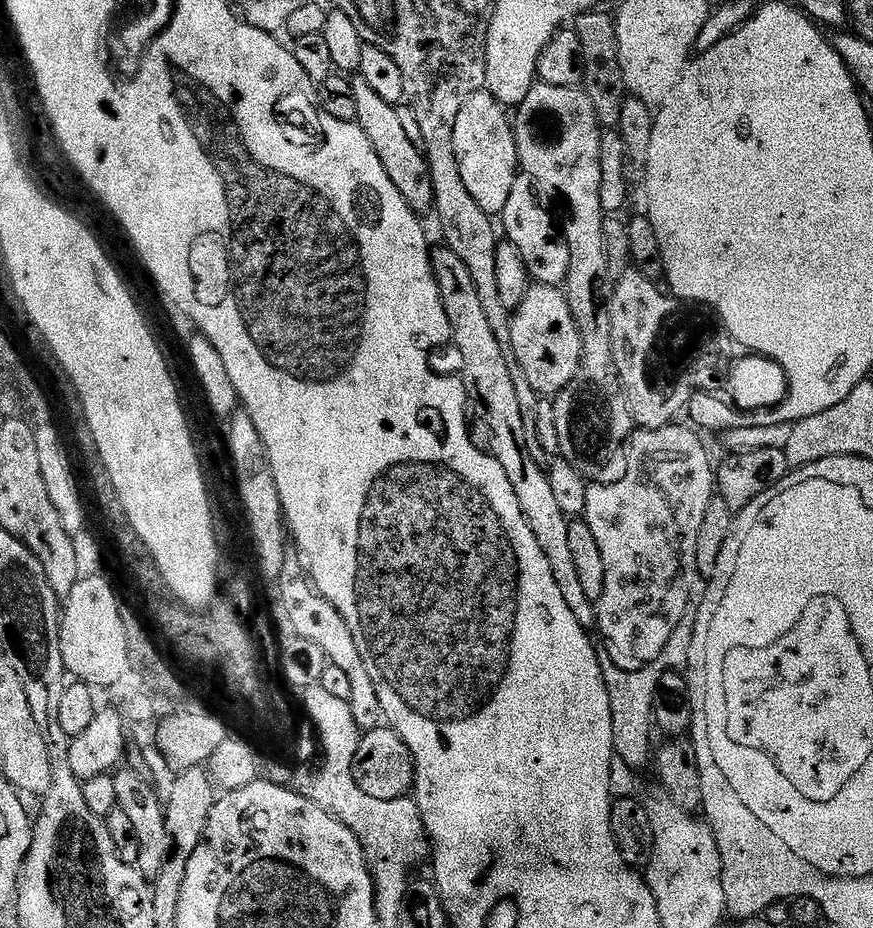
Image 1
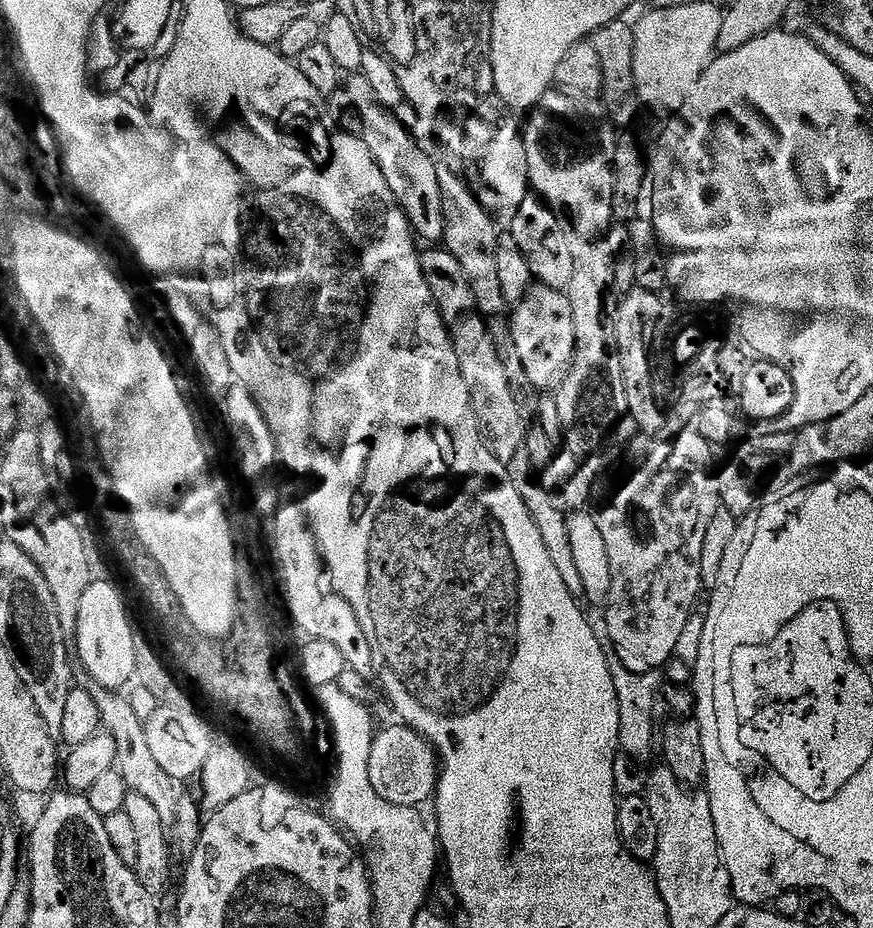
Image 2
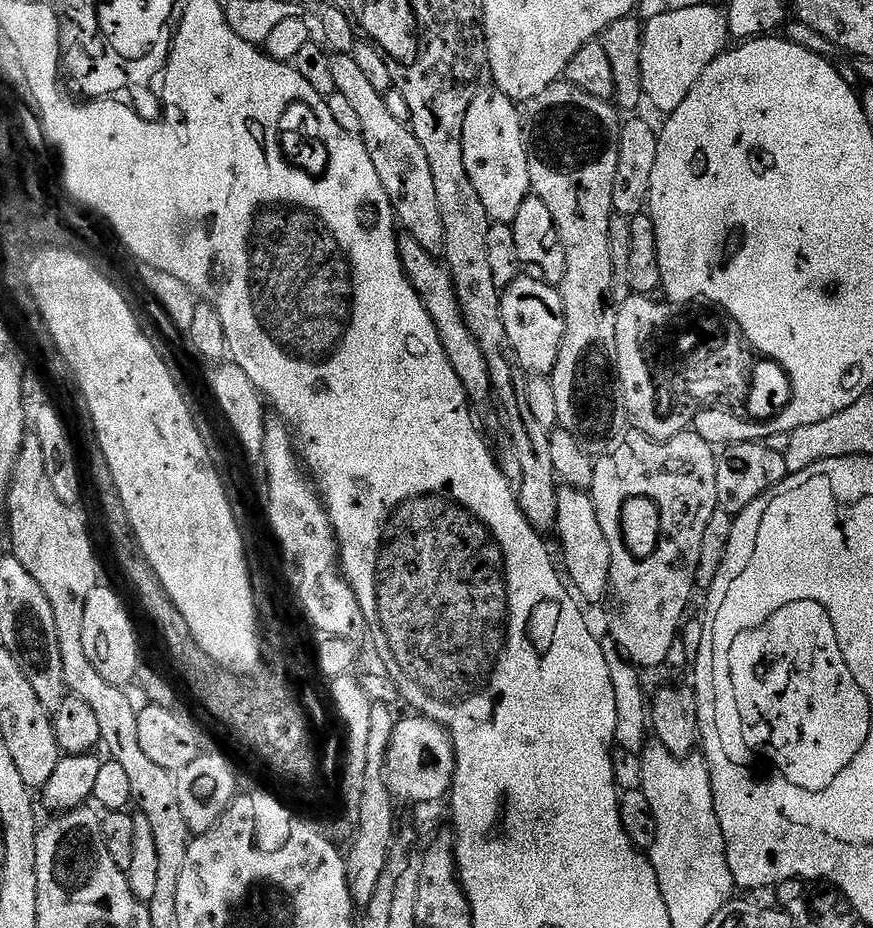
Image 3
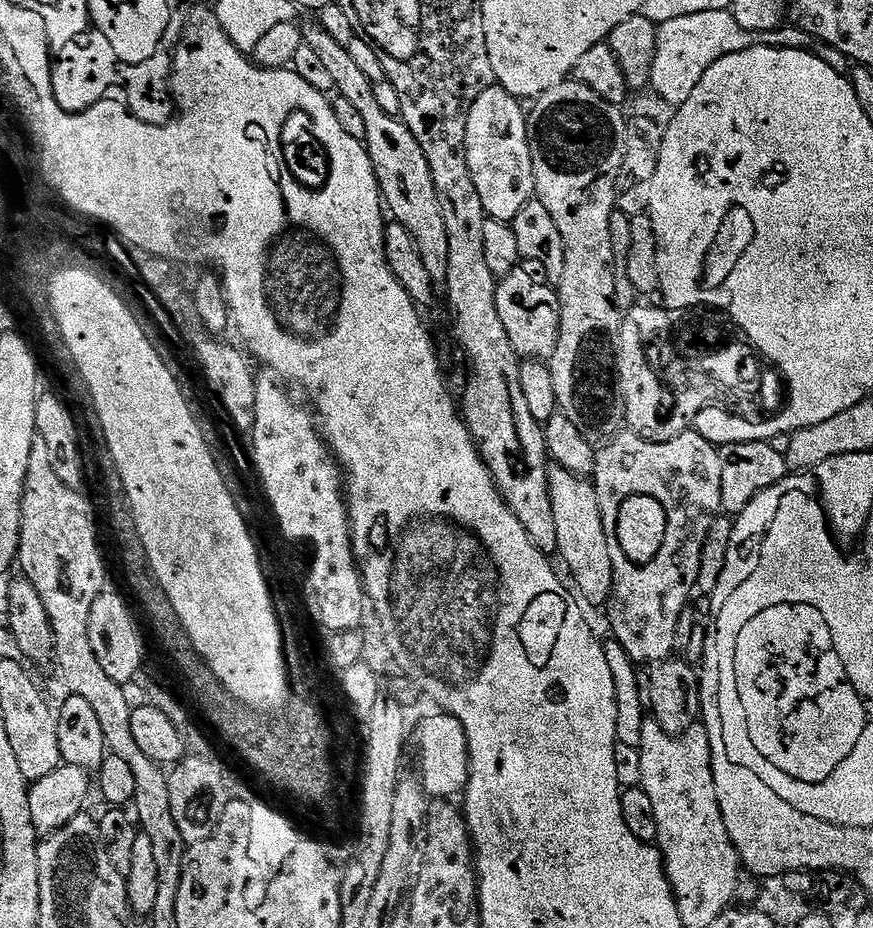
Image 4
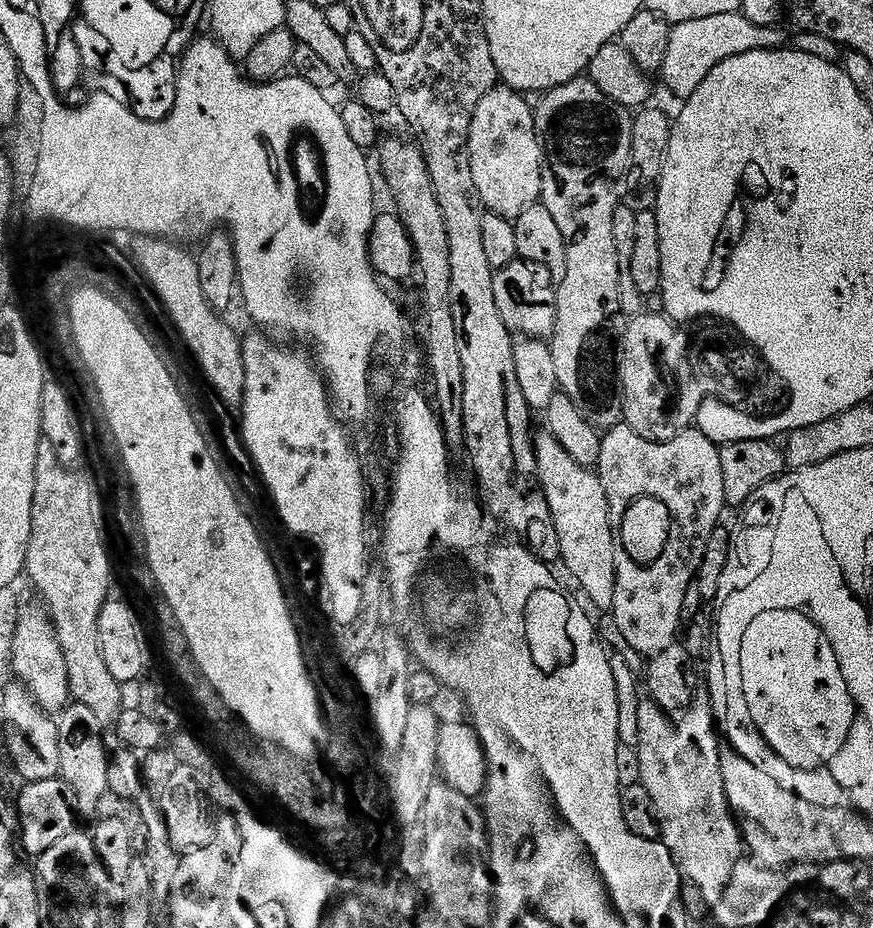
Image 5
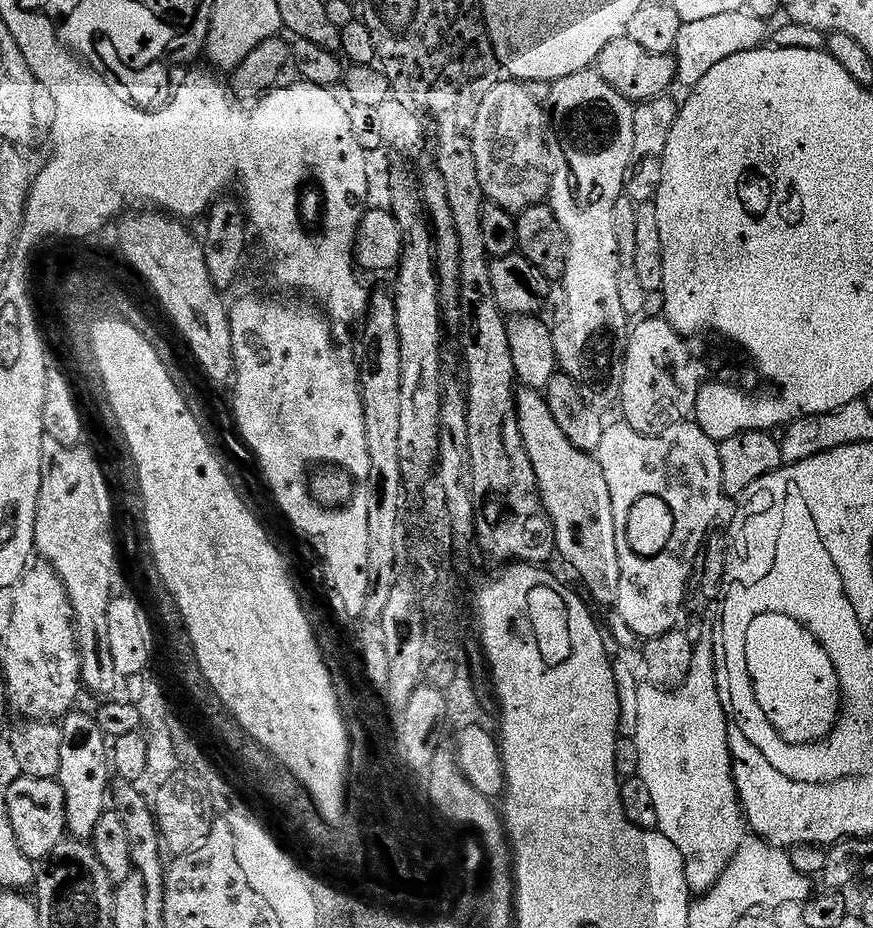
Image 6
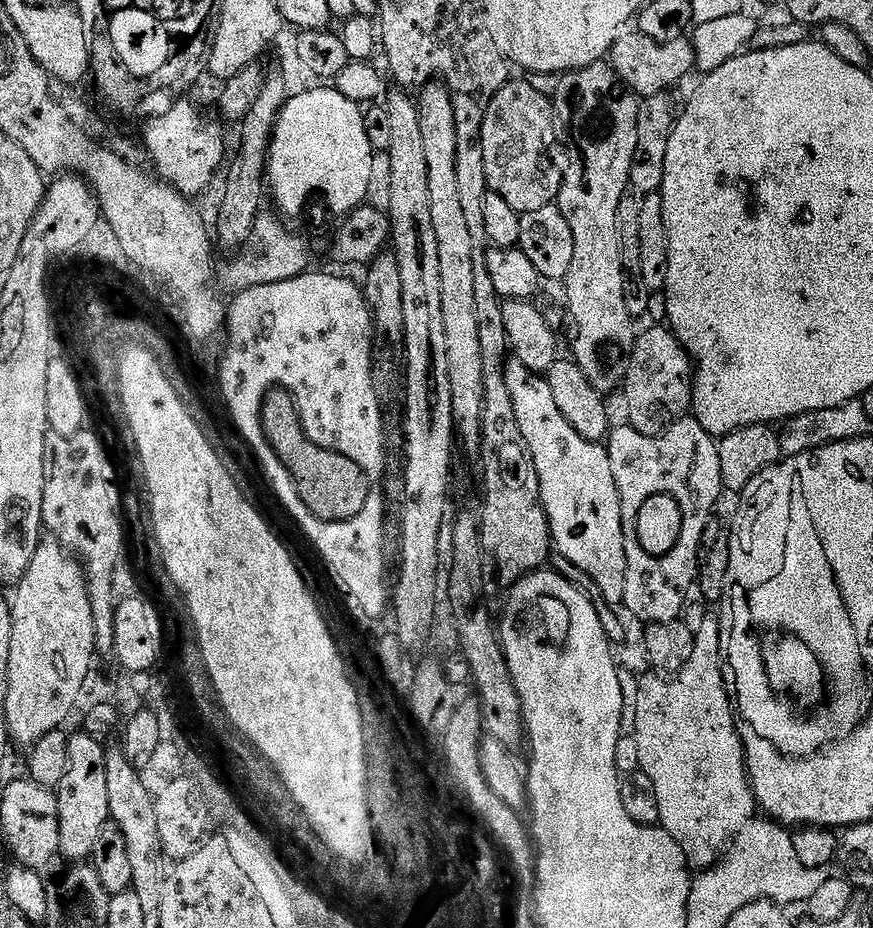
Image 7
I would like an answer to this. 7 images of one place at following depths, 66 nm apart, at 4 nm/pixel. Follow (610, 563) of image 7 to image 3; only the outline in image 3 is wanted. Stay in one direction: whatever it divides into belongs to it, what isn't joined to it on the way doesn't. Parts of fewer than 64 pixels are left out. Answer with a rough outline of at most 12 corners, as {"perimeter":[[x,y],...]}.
{"perimeter":[[587,491],[556,497],[555,535],[585,605],[610,596],[610,542]]}

